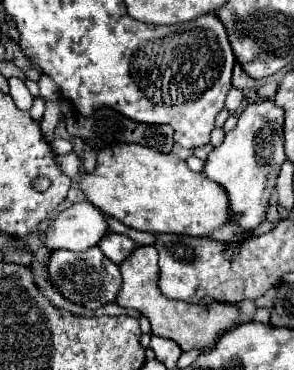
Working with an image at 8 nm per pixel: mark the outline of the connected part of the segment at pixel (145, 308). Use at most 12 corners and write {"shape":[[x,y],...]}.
{"shape":[[157,249],[119,265],[117,305],[183,351],[209,349],[239,321],[235,305],[167,299]]}

